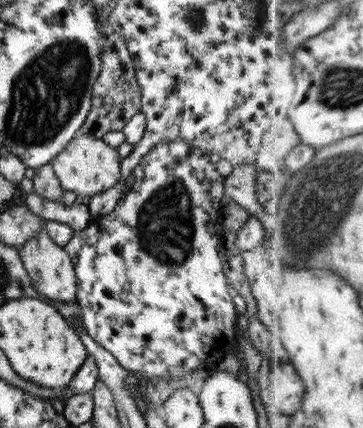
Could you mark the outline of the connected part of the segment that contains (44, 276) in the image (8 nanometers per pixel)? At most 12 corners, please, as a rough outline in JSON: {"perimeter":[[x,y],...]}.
{"perimeter":[[45,228],[17,248],[37,294],[78,304],[74,264]]}

